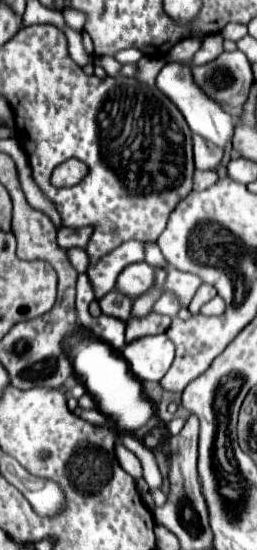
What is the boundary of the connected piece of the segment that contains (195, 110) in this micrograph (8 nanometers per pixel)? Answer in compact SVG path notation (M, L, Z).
M166 64L156 78L156 86L158 86L158 90L162 90L162 94L166 94L178 106L178 110L184 114L184 118L194 134L200 134L202 138L218 144L220 148L226 148L226 144L232 140L232 134L234 134L234 120L212 98L208 98L202 92L202 88L194 82L190 66Z

